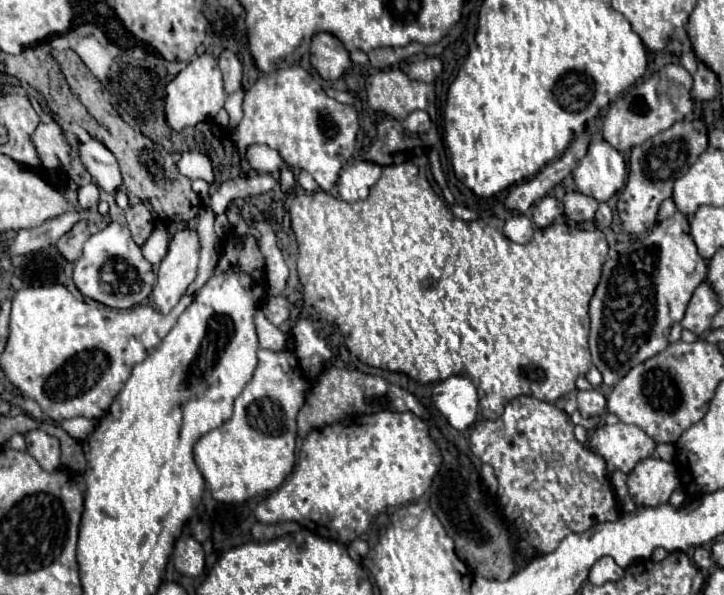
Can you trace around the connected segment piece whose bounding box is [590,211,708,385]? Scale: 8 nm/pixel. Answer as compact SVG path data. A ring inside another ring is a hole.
M676 211L670 219L660 221L644 239L636 239L632 245L630 241L620 241L614 245L602 267L602 279L590 301L590 353L592 363L600 369L606 385L618 383L618 379L622 379L630 367L636 367L638 363L654 357L668 347L670 327L684 317L694 289L706 279L706 271L708 265L698 255L696 245L690 237L688 219L680 211Z

